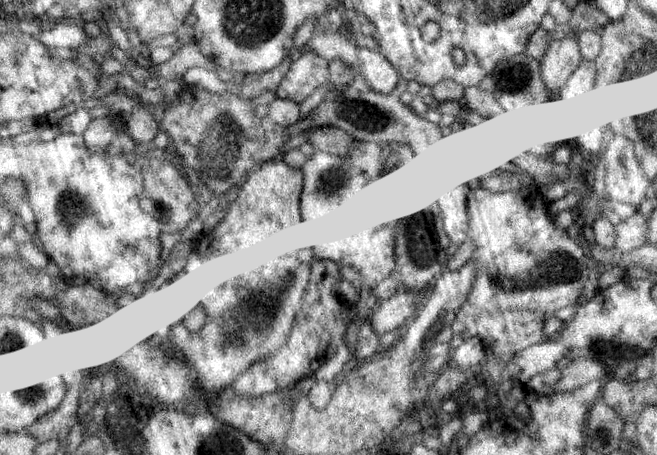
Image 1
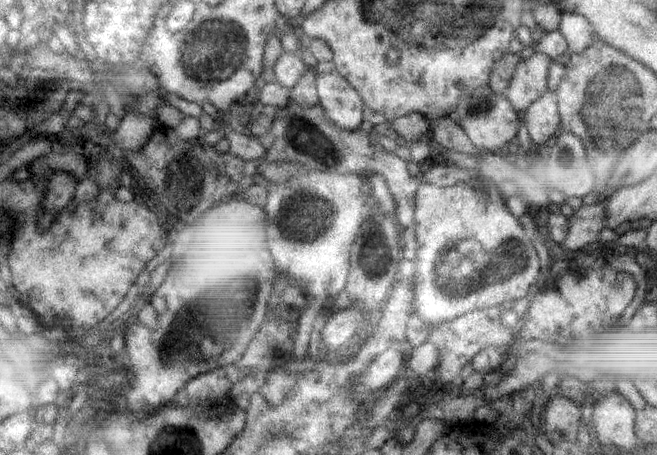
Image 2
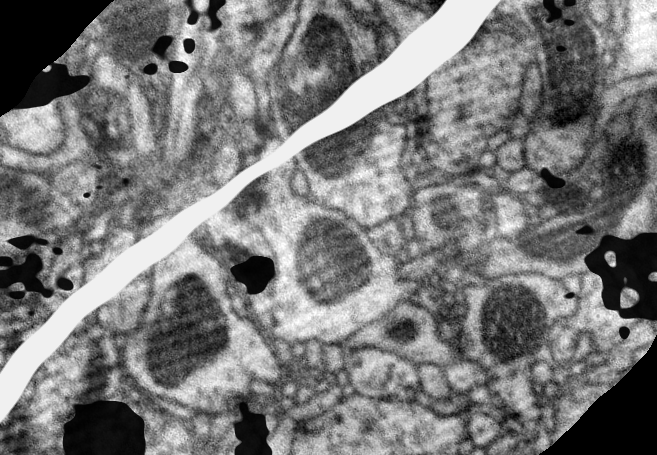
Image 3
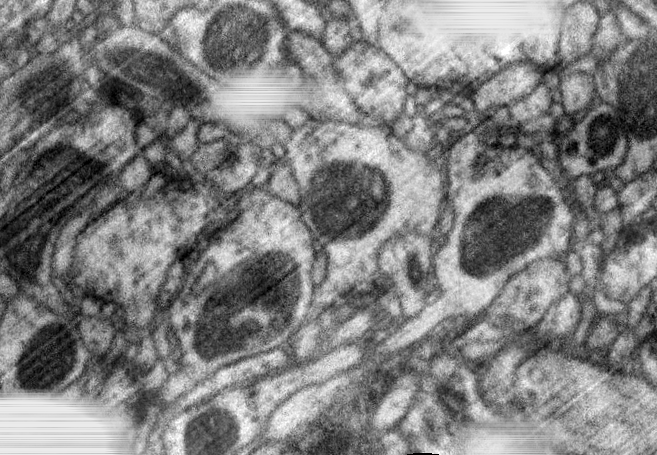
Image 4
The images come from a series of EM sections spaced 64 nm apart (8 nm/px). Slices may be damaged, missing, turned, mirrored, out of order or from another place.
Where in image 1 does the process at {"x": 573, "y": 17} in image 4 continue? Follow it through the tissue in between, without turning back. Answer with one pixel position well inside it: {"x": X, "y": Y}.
{"x": 563, "y": 59}

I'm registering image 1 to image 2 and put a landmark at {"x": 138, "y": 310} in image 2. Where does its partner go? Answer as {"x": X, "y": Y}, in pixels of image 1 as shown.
{"x": 169, "y": 276}

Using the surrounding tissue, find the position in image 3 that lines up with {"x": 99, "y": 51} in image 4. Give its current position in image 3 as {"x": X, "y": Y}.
{"x": 615, "y": 224}

